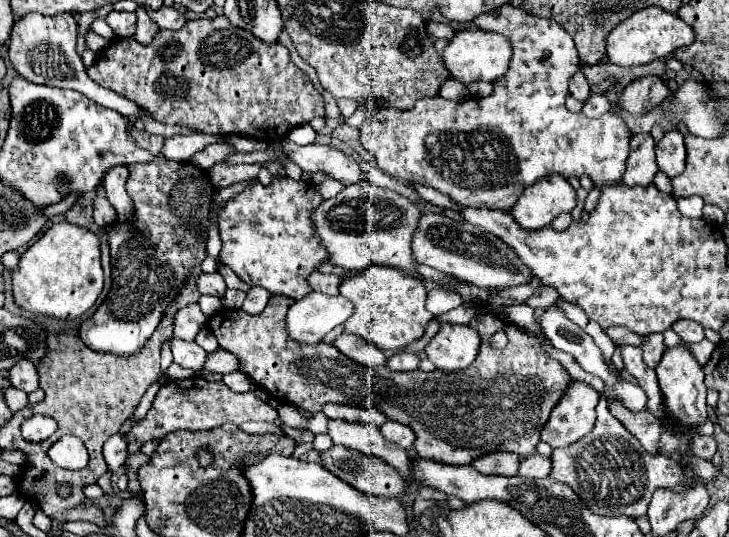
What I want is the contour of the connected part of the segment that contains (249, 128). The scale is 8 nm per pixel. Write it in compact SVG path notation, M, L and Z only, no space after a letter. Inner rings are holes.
M225 15L187 21L179 31L161 29L149 45L141 45L133 37L115 37L109 47L97 53L87 73L101 87L149 109L157 121L185 125L211 135L245 135L269 143L285 137L289 129L325 115L321 93L317 93L309 77L293 65L289 51L281 43L261 45L261 41L249 37L243 29L231 25Z

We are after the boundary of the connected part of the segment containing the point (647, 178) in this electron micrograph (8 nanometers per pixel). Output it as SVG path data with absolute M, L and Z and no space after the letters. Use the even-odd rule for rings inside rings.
M635 133L629 143L627 169L623 173L623 183L629 187L653 183L655 173L659 171L655 163L655 141L651 133Z

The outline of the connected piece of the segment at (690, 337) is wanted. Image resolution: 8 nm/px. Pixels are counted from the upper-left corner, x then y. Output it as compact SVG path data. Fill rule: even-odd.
M681 319L671 329L677 331L683 337L683 341L687 341L687 343L699 343L705 337L703 327L693 319Z

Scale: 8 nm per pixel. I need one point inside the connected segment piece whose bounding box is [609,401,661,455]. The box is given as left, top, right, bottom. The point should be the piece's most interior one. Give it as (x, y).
(647, 428)

